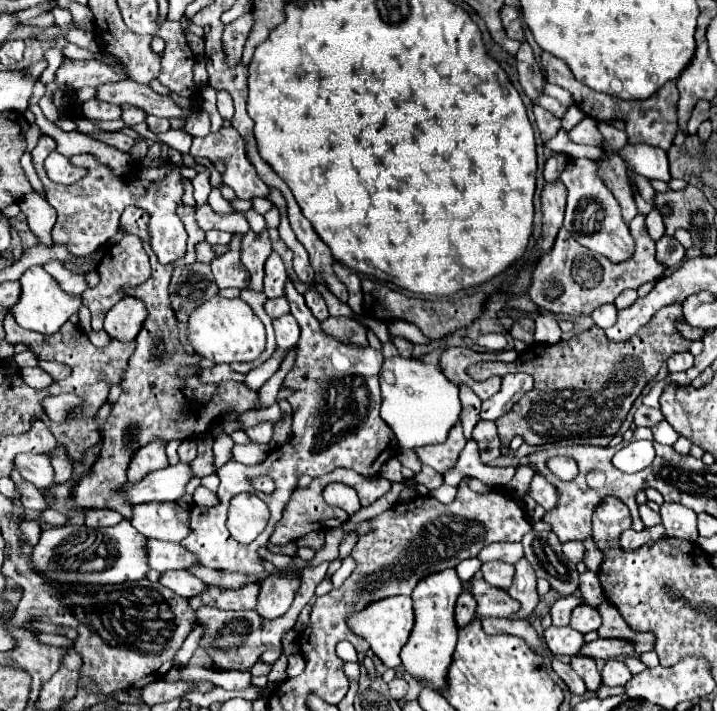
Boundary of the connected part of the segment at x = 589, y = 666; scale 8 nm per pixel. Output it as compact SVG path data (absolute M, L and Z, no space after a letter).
M573 655L571 657L571 667L585 681L589 691L597 691L601 687L601 675L599 675L593 659L581 657L581 655Z

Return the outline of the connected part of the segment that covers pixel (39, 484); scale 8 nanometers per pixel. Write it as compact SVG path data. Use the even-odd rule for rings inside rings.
M19 453L15 457L15 467L23 479L31 481L37 489L45 489L53 481L53 467L47 455Z

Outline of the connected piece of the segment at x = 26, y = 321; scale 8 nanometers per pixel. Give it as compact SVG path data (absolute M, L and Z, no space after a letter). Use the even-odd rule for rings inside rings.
M29 267L19 279L19 283L21 283L21 299L11 307L9 313L15 317L15 321L21 327L29 331L37 331L43 335L55 335L61 329L61 325L81 307L81 297L71 297L63 293L59 285L55 283L55 279L43 267Z

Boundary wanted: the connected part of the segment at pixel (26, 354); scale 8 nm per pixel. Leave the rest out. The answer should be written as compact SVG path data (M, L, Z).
M23 351L23 353L17 353L15 355L15 363L23 369L23 367L35 367L39 363L37 355L31 353L31 351Z

